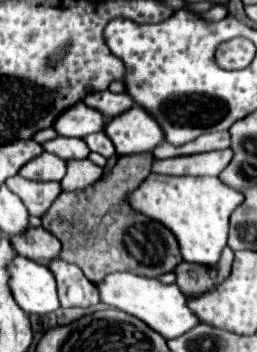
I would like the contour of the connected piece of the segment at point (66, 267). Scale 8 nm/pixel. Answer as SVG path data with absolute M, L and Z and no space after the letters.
M54 258L48 262L48 270L56 278L58 300L62 308L72 308L72 306L86 308L100 302L96 286L82 274L82 270L76 268L76 264L68 264L60 258Z

